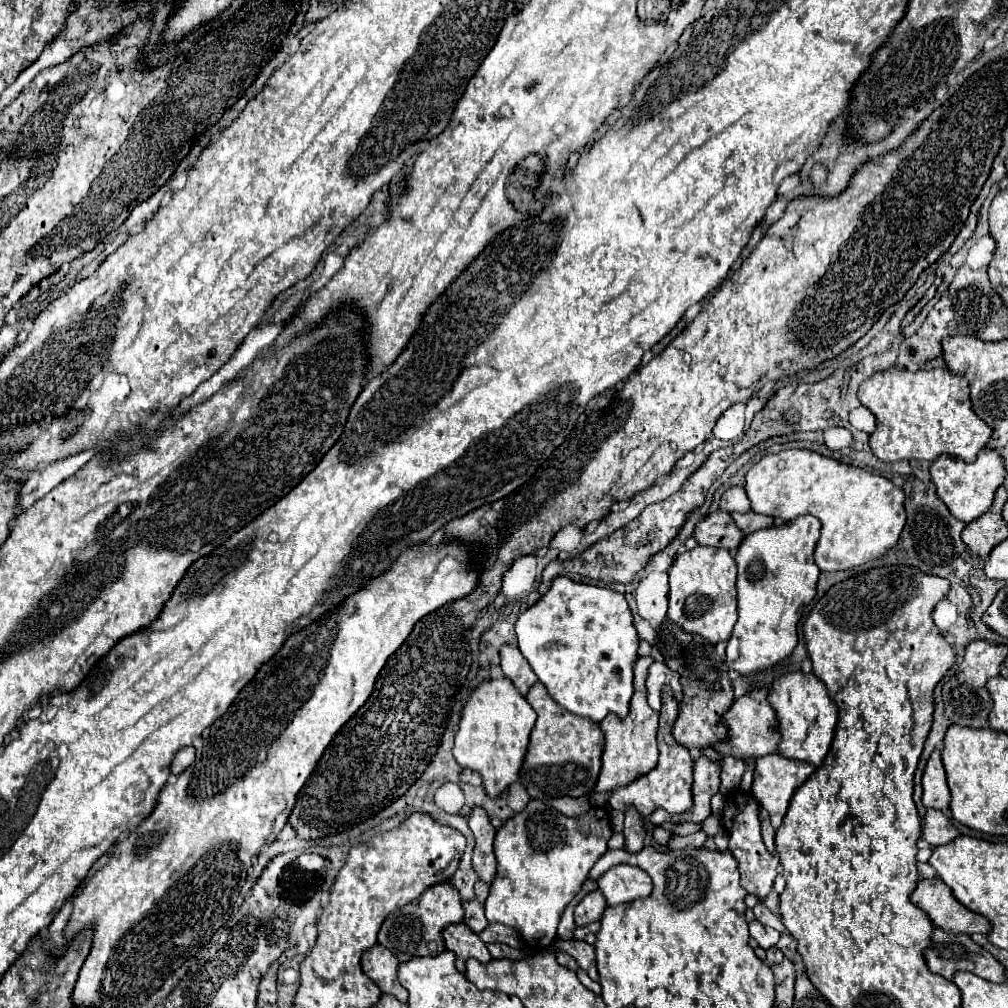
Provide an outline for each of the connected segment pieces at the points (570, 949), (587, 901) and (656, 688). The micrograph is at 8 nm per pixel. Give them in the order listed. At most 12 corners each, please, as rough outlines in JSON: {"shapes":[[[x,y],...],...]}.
{"shapes":[[[556,940],[554,950],[574,956],[578,966],[598,982],[594,946],[582,940]],[[600,890],[586,894],[574,908],[576,926],[600,920],[606,898]],[[654,662],[648,668],[648,704],[658,710],[662,686],[682,700],[678,672]]]}

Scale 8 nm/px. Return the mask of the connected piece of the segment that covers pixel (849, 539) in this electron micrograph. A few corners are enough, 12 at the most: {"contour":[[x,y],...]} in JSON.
{"contour":[[812,450],[746,472],[750,508],[820,518],[824,572],[882,556],[906,522],[884,476]]}

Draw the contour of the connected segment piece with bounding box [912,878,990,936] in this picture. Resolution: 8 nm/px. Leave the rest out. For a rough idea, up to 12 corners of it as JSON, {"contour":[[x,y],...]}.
{"contour":[[920,878],[912,902],[948,934],[990,932],[940,878]]}

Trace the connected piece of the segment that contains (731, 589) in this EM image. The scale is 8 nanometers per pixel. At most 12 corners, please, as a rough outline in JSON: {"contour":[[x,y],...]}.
{"contour":[[696,546],[670,566],[668,618],[706,642],[736,624],[736,562]]}

